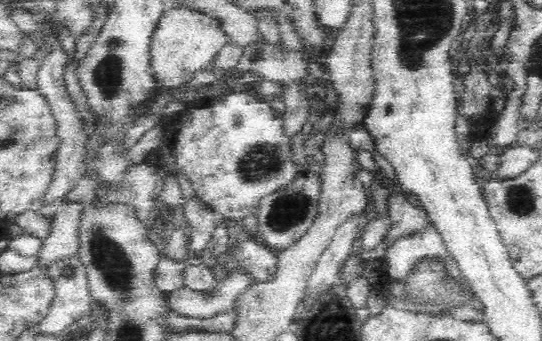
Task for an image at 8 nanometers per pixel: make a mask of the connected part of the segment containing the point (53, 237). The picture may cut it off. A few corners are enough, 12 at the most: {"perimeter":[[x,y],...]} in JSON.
{"perimeter":[[83,205],[56,206],[50,234],[34,255],[47,267],[78,254]]}

